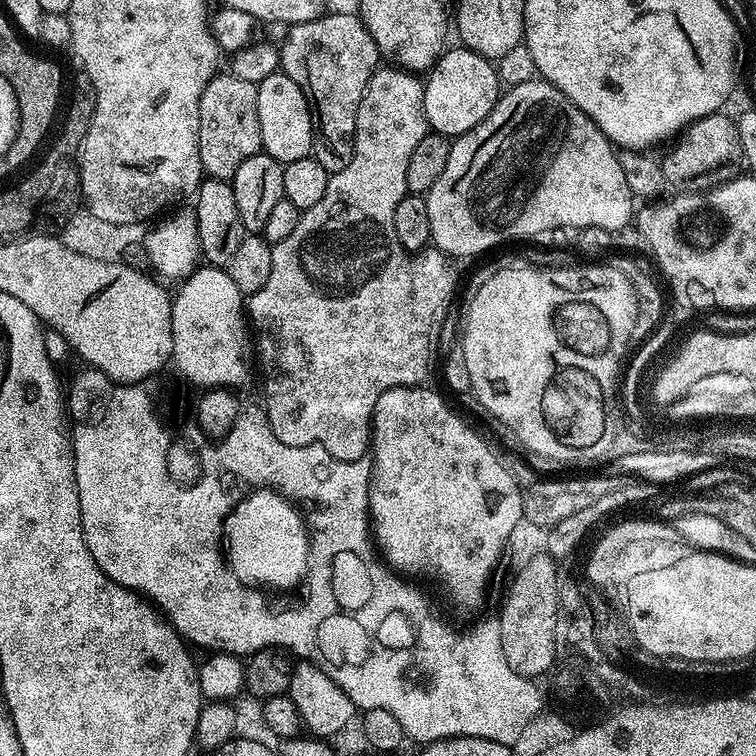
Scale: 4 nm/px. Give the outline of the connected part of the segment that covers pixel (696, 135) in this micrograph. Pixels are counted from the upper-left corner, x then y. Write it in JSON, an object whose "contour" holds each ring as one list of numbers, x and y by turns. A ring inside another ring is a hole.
{"contour":[[724,110,712,112,689,124,679,133,678,139,671,145,672,152,662,157,665,178,672,188,676,187,681,193,707,192,708,189,733,179,741,171,740,135,736,129,736,120,726,113]]}

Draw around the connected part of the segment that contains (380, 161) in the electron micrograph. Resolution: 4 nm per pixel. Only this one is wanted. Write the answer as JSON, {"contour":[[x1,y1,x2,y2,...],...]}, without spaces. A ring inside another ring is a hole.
{"contour":[[395,66,377,67,375,74,366,82,366,90,362,90,362,102,358,102,358,118,356,119,356,133,354,134,354,158,350,158,350,162,346,166,346,170,338,170,331,173,326,186,326,194,322,194,322,199,316,205,303,209,300,214,298,226,294,226,294,230,287,238,282,238,282,242,272,245,272,257,270,258,270,278,266,278,266,286,262,286,262,290,251,293,246,300,246,316,250,321,251,327,254,329,255,339,258,342,258,360,264,363,264,368,268,373,264,376,264,401,262,407,268,413,268,424,274,430,274,434,278,438,278,442,286,442,286,446,306,446,307,444,321,444,335,460,345,460,346,462,354,462,355,460,365,459,370,452,370,437,372,434,372,415,374,414,374,406,378,402,378,398,382,398,382,394,391,388,410,388,420,386,425,383,424,380,432,372,432,367,437,367,438,356,436,360,436,351,440,348,440,331,444,328,444,319,448,316,448,311,452,308,452,299,456,296,456,268,453,257,447,252,441,252,435,246,425,246,420,251,408,251,399,241,398,234,394,228,394,210,398,202,408,195,409,190,406,186,406,166,410,163,410,154,414,154,414,146,418,146,418,142,422,142,422,138,429,135,430,129,428,119,426,118,426,110,424,109,424,80,419,75,411,72,405,72]]}

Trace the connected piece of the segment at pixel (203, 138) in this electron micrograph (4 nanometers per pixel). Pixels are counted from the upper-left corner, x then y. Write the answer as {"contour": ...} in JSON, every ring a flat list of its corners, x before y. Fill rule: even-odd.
{"contour":[[228,70,212,77,206,90,202,90,198,106,198,150,205,173,211,179,227,181,231,181,246,158,261,151,256,85,232,75]]}

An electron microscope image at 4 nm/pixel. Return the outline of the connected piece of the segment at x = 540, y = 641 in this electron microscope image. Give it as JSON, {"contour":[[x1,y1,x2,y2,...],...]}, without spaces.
{"contour":[[547,554,519,565,504,596,504,605,498,611,498,618,504,622,502,654,511,661,514,671,529,678,537,678,552,668,549,661,552,658,551,627,556,607,556,566,557,561]]}

